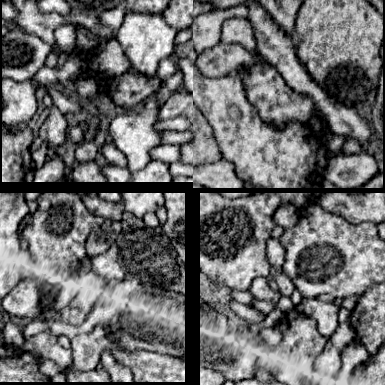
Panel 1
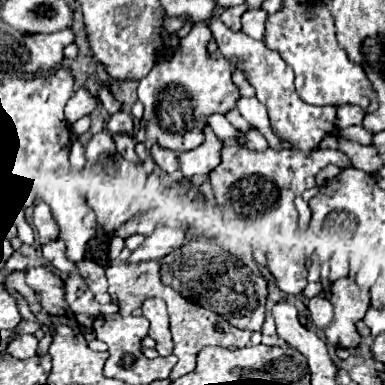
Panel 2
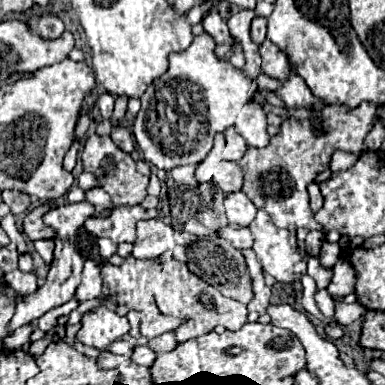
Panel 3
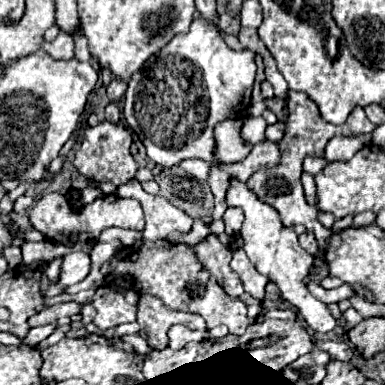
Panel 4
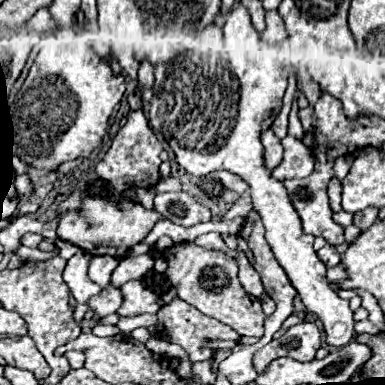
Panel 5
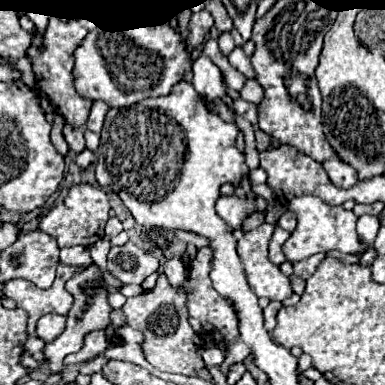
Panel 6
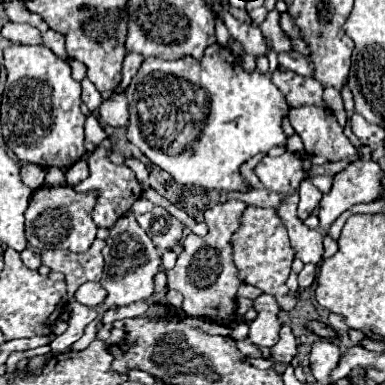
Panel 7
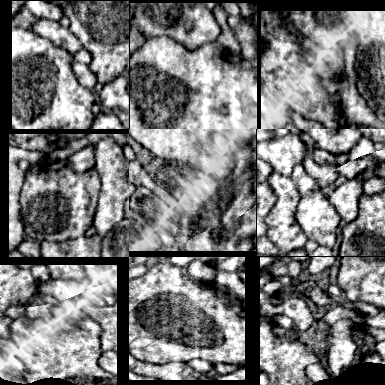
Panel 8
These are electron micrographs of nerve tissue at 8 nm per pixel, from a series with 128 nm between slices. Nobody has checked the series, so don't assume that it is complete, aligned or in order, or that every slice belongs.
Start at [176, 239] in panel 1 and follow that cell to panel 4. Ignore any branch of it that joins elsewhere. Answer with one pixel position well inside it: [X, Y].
[307, 132]

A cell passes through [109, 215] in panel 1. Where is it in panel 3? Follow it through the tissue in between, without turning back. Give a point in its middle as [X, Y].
[121, 136]

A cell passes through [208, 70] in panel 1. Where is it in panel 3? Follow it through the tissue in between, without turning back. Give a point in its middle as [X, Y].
[259, 32]

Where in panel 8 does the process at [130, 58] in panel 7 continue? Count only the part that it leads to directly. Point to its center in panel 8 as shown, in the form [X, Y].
[135, 39]

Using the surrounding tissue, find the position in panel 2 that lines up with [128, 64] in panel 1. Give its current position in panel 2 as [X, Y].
[161, 30]

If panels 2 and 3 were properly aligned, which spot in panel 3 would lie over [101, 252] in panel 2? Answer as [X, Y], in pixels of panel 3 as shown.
[83, 255]

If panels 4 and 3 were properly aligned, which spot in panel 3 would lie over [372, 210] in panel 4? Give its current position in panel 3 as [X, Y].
[382, 216]

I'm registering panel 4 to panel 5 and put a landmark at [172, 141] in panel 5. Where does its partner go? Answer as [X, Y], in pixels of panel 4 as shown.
[148, 136]

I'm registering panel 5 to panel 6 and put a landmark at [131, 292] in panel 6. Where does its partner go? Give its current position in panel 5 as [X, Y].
[187, 236]

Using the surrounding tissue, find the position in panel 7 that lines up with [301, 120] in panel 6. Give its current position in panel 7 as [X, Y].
[327, 81]

